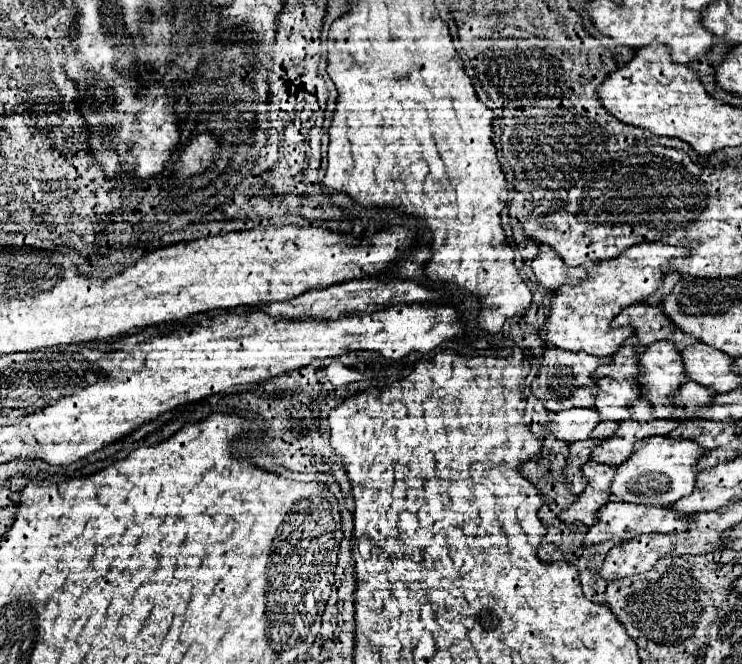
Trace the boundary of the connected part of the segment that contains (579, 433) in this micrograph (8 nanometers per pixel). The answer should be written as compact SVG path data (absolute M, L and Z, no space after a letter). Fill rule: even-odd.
M570 408L554 414L546 424L548 430L566 442L586 440L590 432L598 426L598 410L596 408Z

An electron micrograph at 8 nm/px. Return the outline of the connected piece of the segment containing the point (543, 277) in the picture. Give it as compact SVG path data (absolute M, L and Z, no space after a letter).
M542 250L532 260L532 270L540 286L548 290L556 290L564 284L578 284L586 280L586 268L582 266L568 266L556 252Z

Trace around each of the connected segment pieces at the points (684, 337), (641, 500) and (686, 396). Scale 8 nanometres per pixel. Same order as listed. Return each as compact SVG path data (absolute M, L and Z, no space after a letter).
M634 304L634 306L624 308L612 320L612 326L626 326L626 324L634 326L636 336L640 340L640 346L648 346L656 340L670 340L682 352L684 348L698 342L694 336L690 336L690 334L682 332L680 328L676 328L676 324L672 324L668 320L668 316L658 306Z
M650 436L636 444L634 454L618 466L616 478L612 480L612 494L618 500L634 504L652 504L652 506L670 506L682 496L694 492L694 480L698 478L698 460L706 454L700 444L688 438L670 438L670 436Z
M682 388L676 392L674 404L686 406L686 404L710 404L714 400L716 392L710 392L710 388Z

